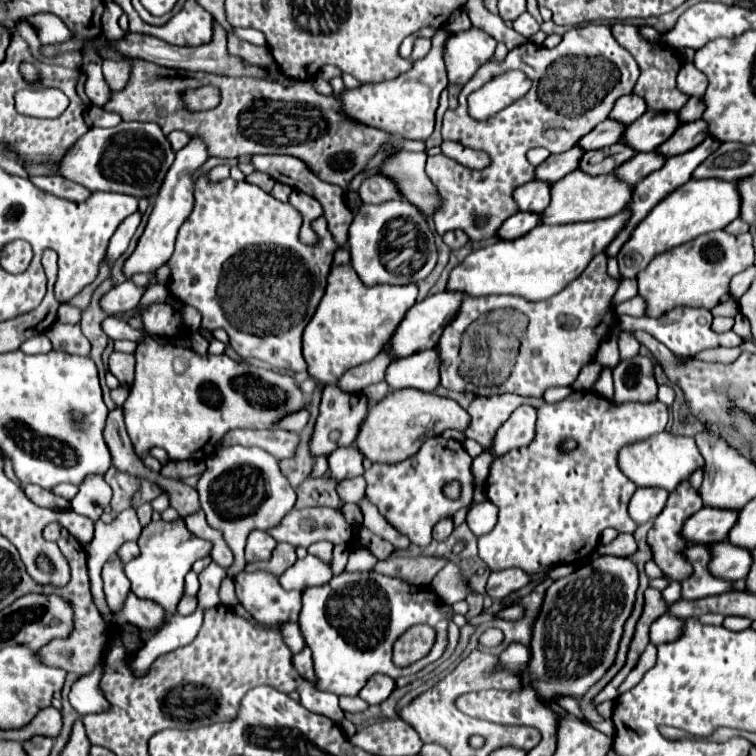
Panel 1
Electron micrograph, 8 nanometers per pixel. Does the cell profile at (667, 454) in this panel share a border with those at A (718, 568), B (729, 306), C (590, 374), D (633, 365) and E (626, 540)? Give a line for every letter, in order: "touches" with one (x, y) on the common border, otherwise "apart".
A: apart
B: apart
C: apart
D: apart
E: apart

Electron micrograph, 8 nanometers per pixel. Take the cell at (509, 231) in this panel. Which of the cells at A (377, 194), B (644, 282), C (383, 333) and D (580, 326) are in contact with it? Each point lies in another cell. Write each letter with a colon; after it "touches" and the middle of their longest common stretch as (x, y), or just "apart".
A: apart
B: apart
C: apart
D: apart

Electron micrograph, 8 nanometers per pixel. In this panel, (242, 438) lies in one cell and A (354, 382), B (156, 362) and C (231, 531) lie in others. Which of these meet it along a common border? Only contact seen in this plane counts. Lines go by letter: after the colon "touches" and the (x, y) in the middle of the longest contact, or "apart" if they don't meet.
A: apart
B: touches (244, 428)
C: touches (251, 446)

